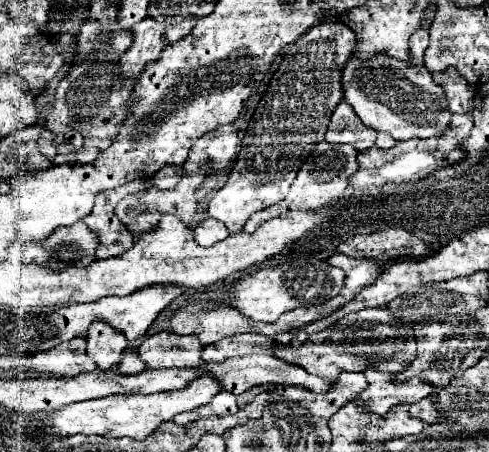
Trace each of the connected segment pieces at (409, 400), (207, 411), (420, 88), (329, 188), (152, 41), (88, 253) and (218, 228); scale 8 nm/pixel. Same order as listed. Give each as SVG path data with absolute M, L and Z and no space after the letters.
M379 372L369 378L369 388L363 390L361 398L355 402L375 414L387 414L395 404L415 404L421 398L433 394L433 386L421 382L419 378L411 378L405 382L391 382L391 378L383 378Z
M219 392L215 394L215 398L201 406L201 408L195 408L191 412L185 412L185 414L179 414L173 418L175 424L179 426L187 426L189 422L197 420L197 418L207 418L207 416L225 416L225 414L233 414L235 412L235 404L237 404L237 396L231 394L231 392Z
M419 29L409 40L411 62L401 62L379 54L373 60L351 58L343 68L343 100L353 106L361 122L377 132L387 132L395 140L431 138L449 128L451 112L445 90L423 66L423 51L429 44L428 29Z
M321 142L315 148L315 162L305 162L299 172L297 178L291 184L291 192L285 200L281 200L279 204L273 204L269 208L265 208L263 212L253 214L247 224L245 224L245 232L253 232L259 224L275 218L275 216L285 216L287 210L319 210L339 198L343 198L343 192L347 188L349 176L355 174L357 170L357 150L349 144L329 144L329 142Z
M143 18L143 22L139 22L139 26L135 26L133 30L135 40L131 48L121 58L123 76L139 76L147 62L159 58L163 48L187 36L195 28L195 22L197 18L185 18L185 22L179 22L179 28L169 28L157 18Z
M83 222L59 226L43 242L29 242L25 246L27 262L47 266L49 270L63 270L67 266L89 266L95 260L97 234Z
M207 218L203 222L199 222L193 230L195 240L199 246L213 246L215 242L221 242L229 236L227 226L223 226L223 222L215 222L213 218Z

